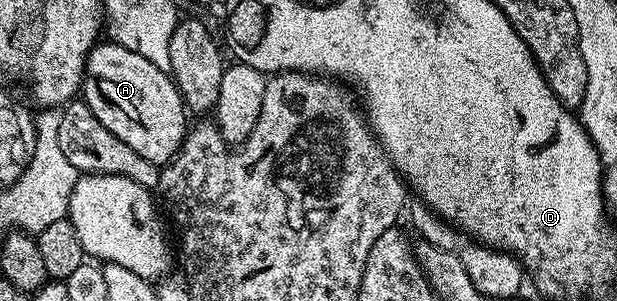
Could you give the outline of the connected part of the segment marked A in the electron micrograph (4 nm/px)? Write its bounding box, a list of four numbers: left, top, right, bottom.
[81,41,189,165]

